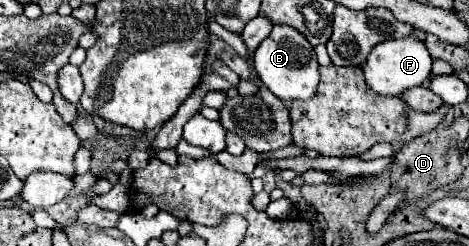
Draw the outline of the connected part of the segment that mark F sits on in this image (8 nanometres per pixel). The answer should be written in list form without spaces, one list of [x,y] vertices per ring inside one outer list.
[[[417,36],[387,40],[375,46],[375,50],[371,50],[371,54],[367,56],[367,62],[363,66],[363,76],[365,76],[367,86],[375,90],[377,94],[401,96],[405,90],[427,82],[427,78],[431,76],[431,62],[433,60],[431,60],[429,50]]]

